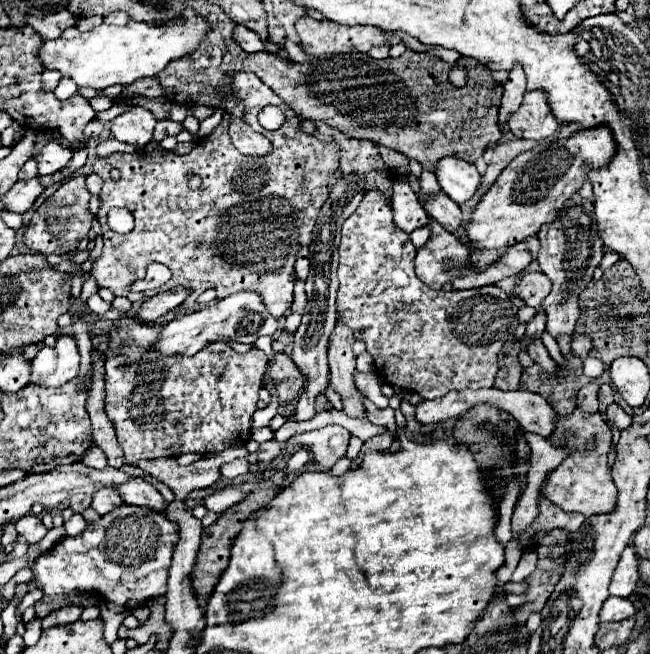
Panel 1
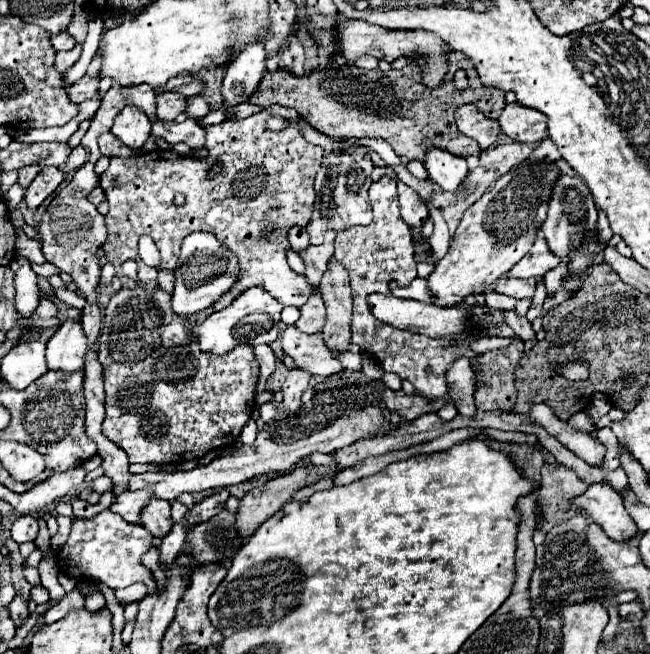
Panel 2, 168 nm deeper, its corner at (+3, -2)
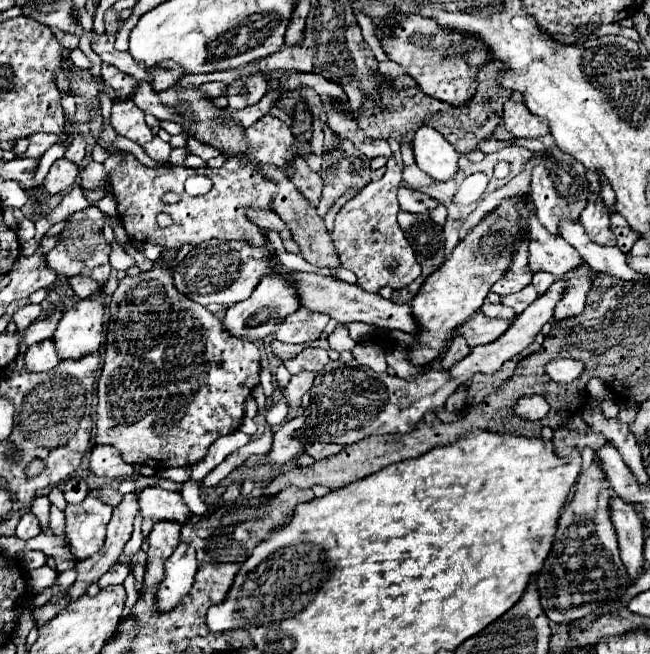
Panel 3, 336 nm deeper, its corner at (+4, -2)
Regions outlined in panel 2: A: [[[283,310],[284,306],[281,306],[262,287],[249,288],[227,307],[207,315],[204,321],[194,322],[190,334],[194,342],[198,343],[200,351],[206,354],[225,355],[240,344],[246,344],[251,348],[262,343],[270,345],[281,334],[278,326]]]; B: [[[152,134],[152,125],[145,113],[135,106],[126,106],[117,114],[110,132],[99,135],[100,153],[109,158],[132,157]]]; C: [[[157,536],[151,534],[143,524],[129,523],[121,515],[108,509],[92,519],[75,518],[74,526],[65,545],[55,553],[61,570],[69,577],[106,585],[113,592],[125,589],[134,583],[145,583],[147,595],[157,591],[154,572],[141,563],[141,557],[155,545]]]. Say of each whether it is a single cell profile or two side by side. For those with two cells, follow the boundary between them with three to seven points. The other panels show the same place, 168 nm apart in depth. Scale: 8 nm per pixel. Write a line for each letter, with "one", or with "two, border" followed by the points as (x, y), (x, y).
A: one
B: two, border (110, 132), (124, 144), (138, 150)
C: one

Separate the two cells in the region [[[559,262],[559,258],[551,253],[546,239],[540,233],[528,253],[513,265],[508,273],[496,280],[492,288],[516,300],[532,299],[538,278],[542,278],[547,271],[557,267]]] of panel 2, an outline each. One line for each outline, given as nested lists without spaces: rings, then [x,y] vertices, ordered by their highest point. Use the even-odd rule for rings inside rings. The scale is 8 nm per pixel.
[[[538,234],[533,242],[533,246],[528,253],[521,258],[517,264],[513,265],[504,278],[542,278],[549,270],[553,270],[560,262],[557,256],[554,256],[549,250],[546,239],[543,234]]]
[[[500,278],[493,284],[494,291],[513,299],[532,299],[538,278]]]

